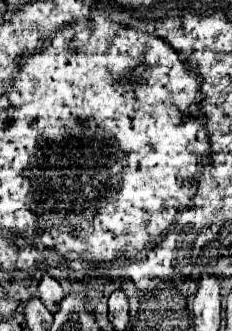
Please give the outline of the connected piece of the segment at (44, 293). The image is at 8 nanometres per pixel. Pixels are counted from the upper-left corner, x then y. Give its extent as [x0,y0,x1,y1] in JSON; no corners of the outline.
[38,274,64,314]

